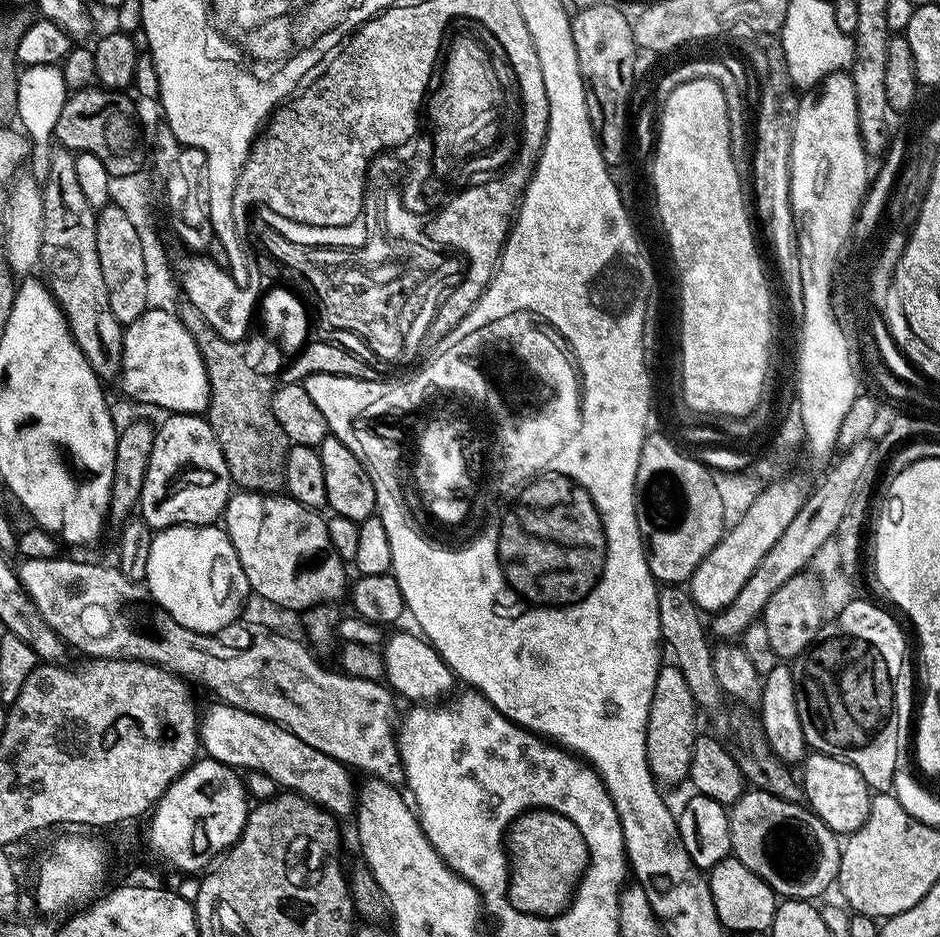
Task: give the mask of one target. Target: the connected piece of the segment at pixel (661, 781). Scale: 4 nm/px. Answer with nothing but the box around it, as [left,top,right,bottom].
[646,664,700,787]

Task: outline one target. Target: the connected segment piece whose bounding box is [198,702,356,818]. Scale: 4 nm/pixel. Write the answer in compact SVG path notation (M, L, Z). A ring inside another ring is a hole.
M216 702L205 716L203 713L198 731L201 747L206 750L205 755L209 759L237 770L260 771L272 778L277 787L297 792L337 818L349 817L355 811L356 784L350 778L352 774L347 765L322 754L302 742L288 728L265 716L242 710L233 704Z

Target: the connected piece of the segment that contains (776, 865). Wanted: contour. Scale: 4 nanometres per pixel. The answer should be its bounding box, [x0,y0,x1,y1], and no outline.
[728,790,842,901]

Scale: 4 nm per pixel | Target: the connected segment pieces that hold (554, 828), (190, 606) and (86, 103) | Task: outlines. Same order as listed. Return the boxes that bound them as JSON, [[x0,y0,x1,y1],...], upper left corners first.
[[505,809,589,919],[146,524,250,634],[55,86,144,177]]

